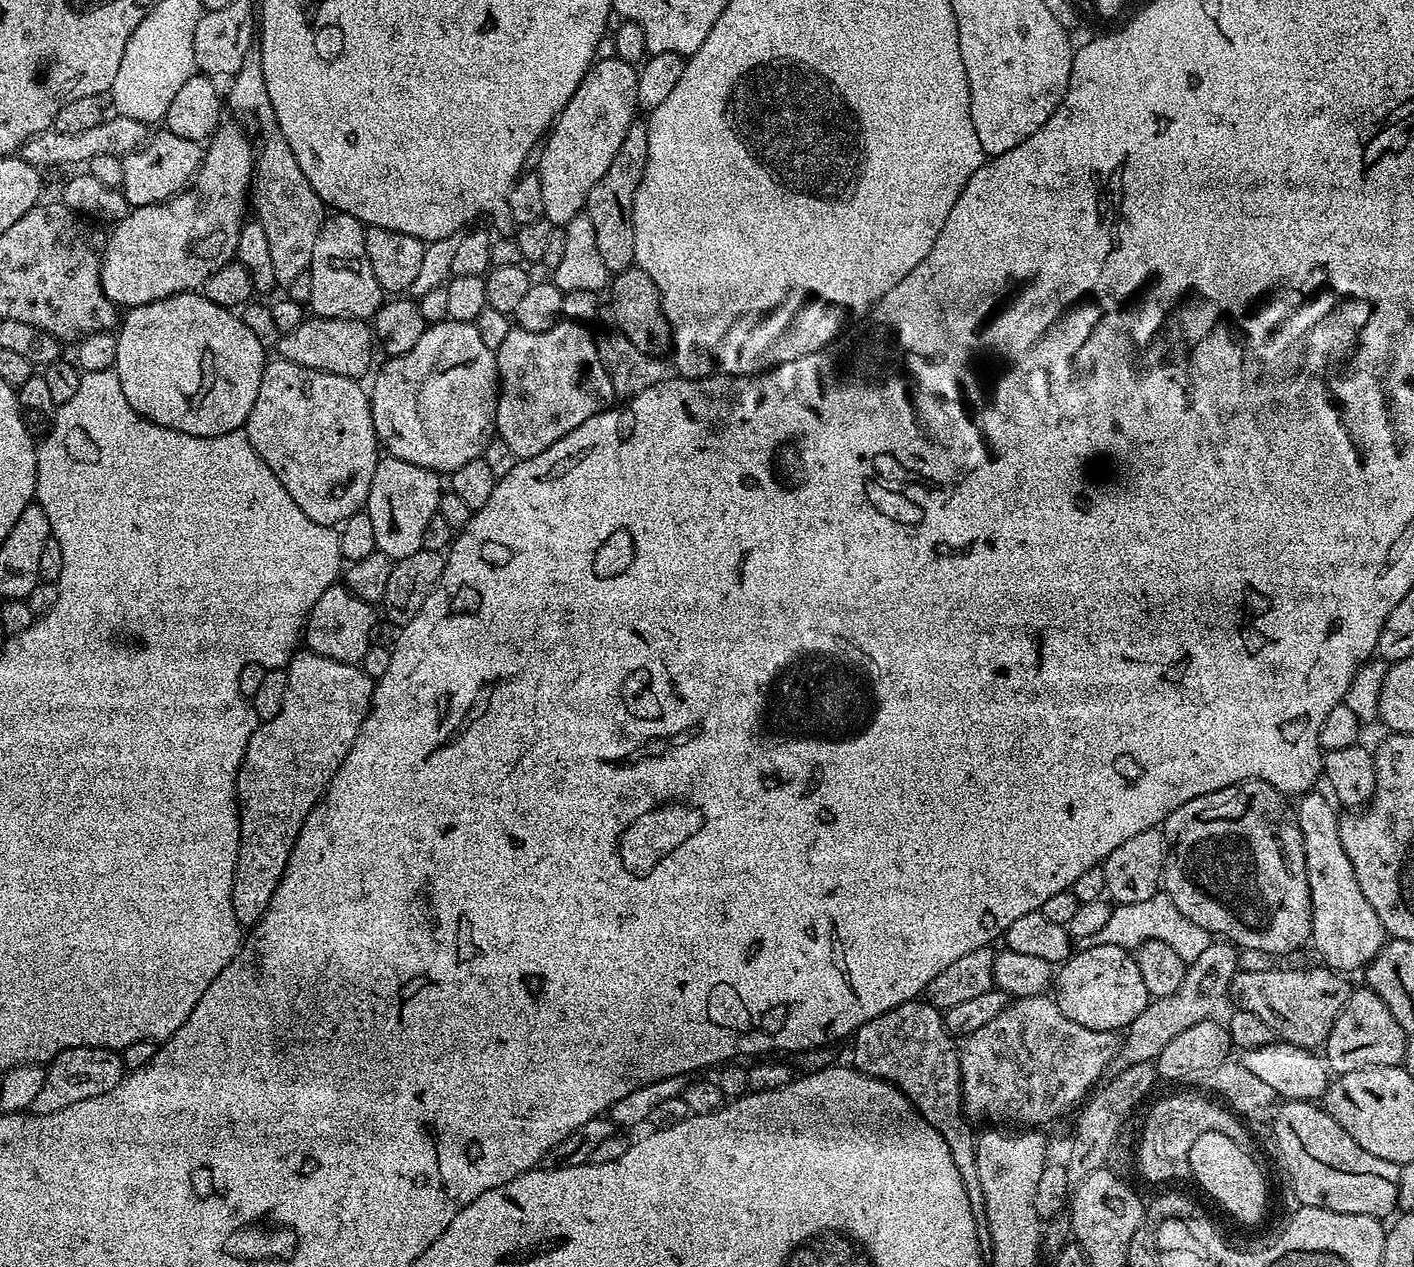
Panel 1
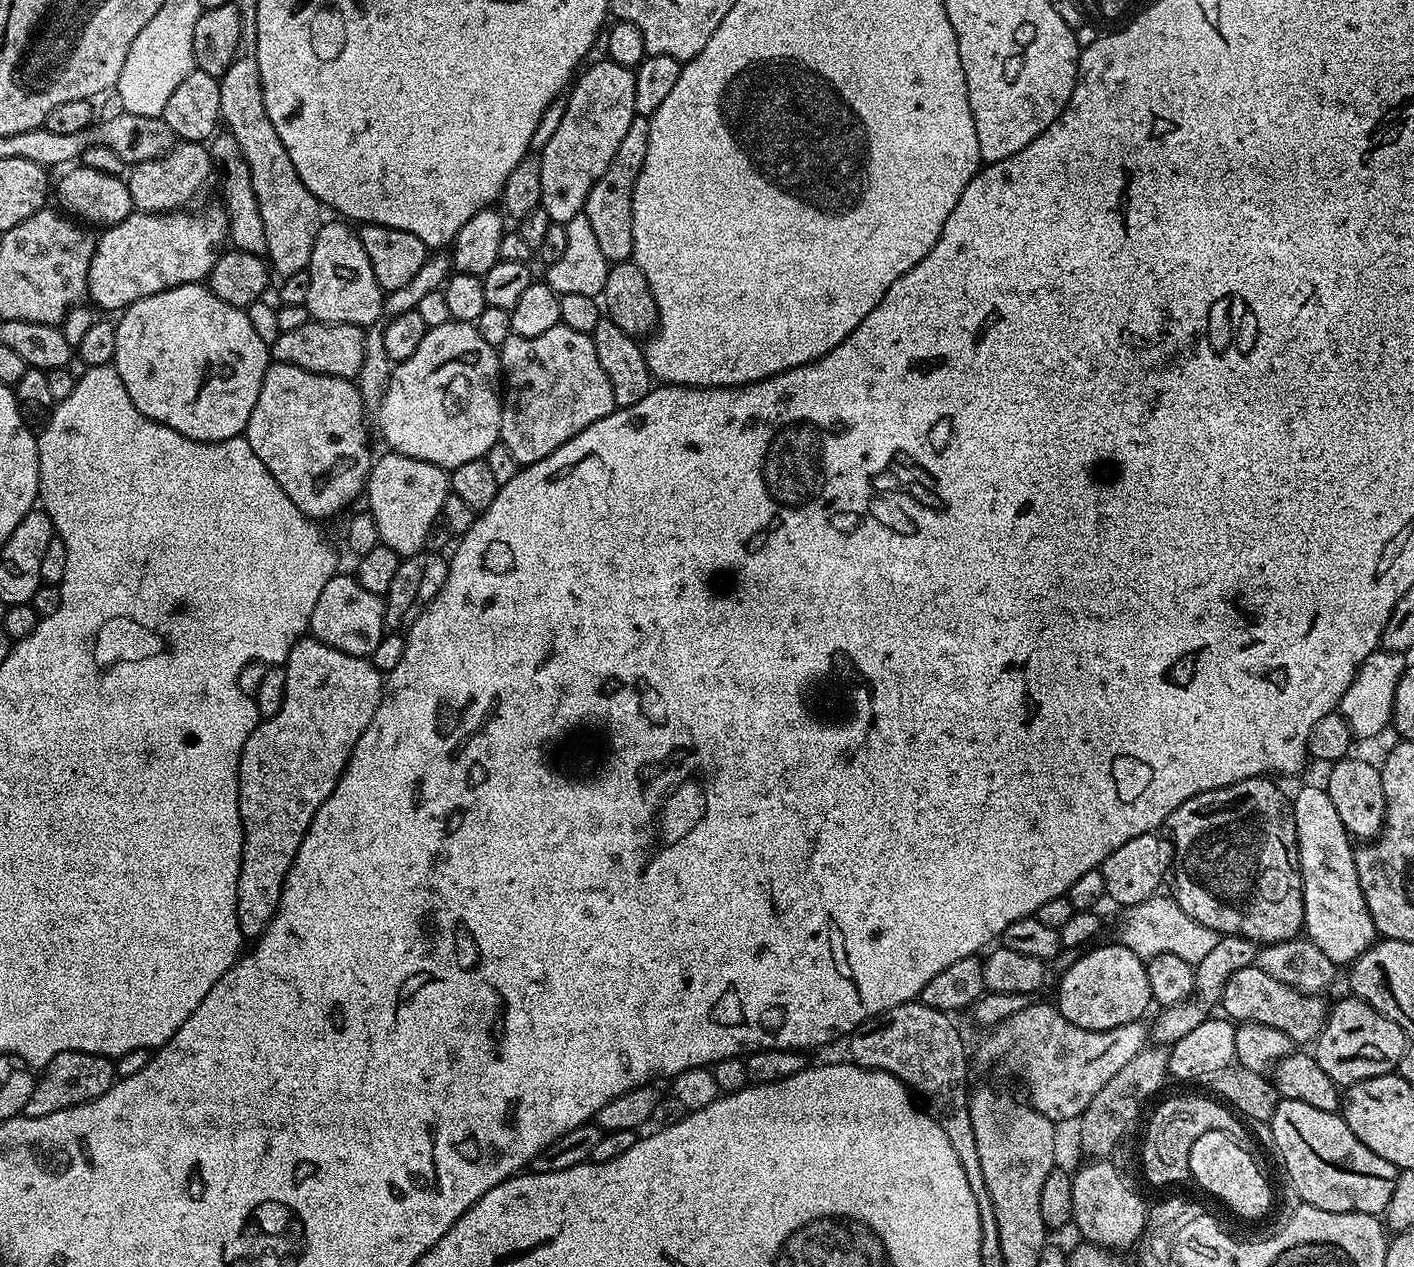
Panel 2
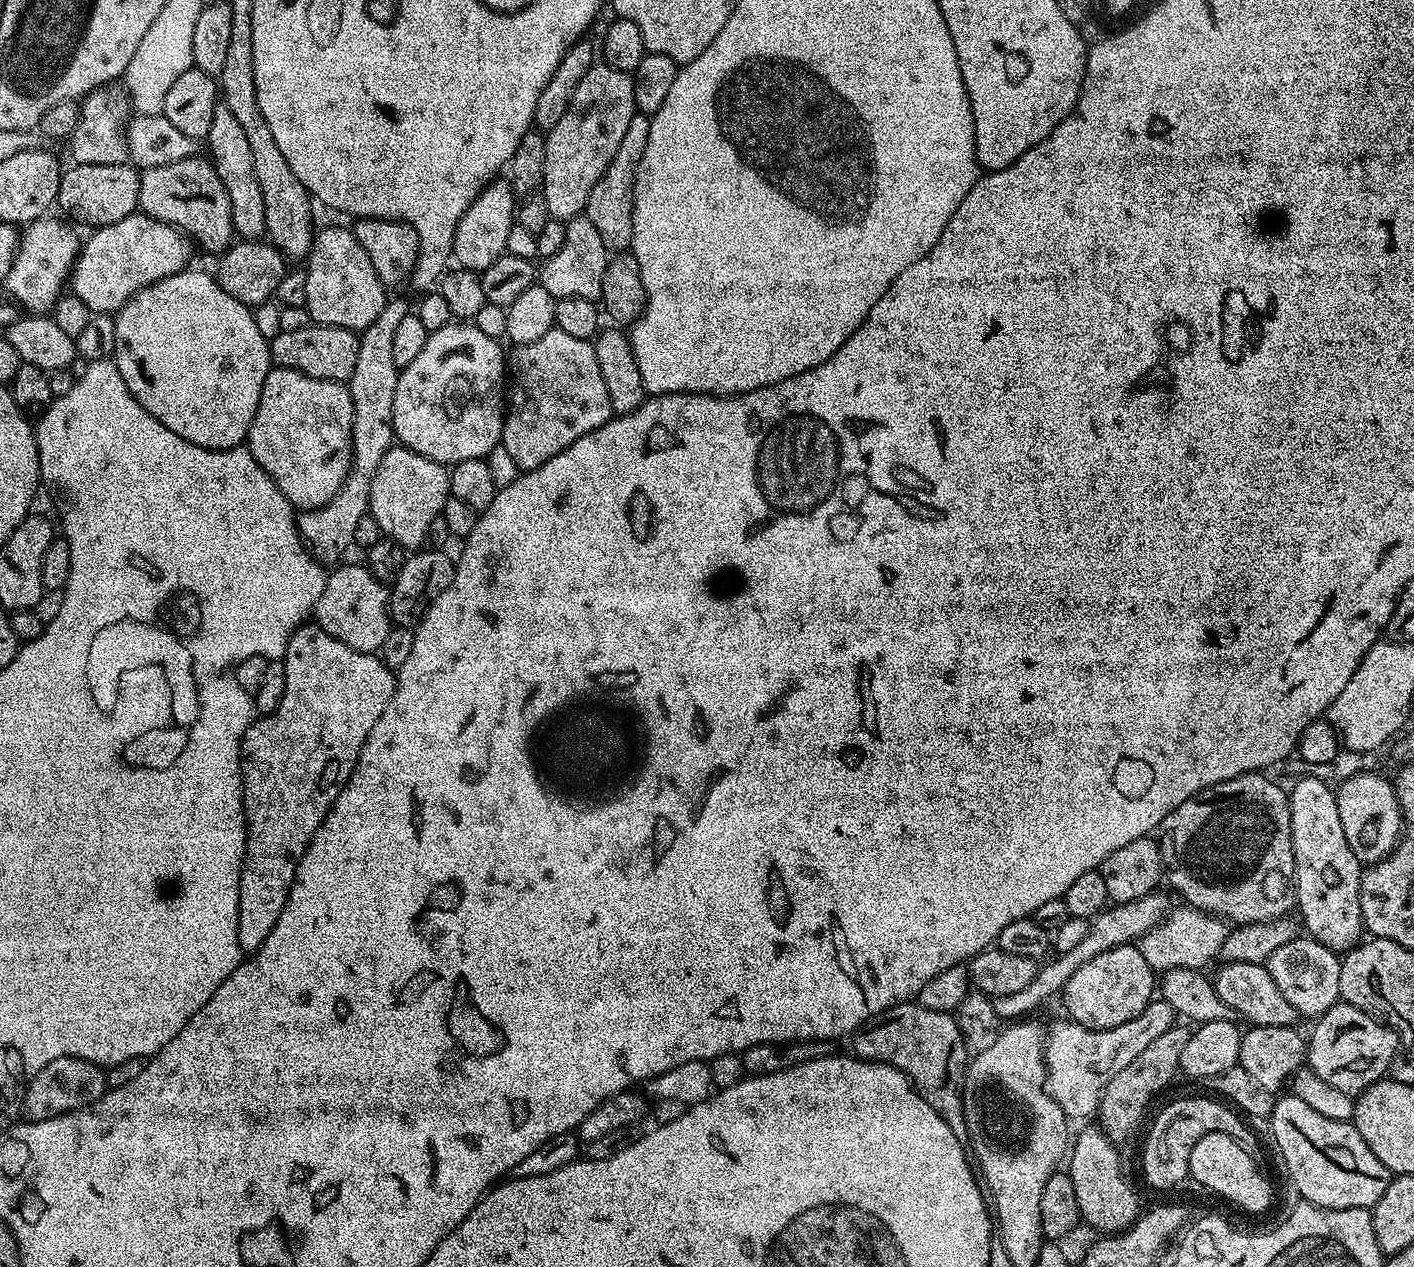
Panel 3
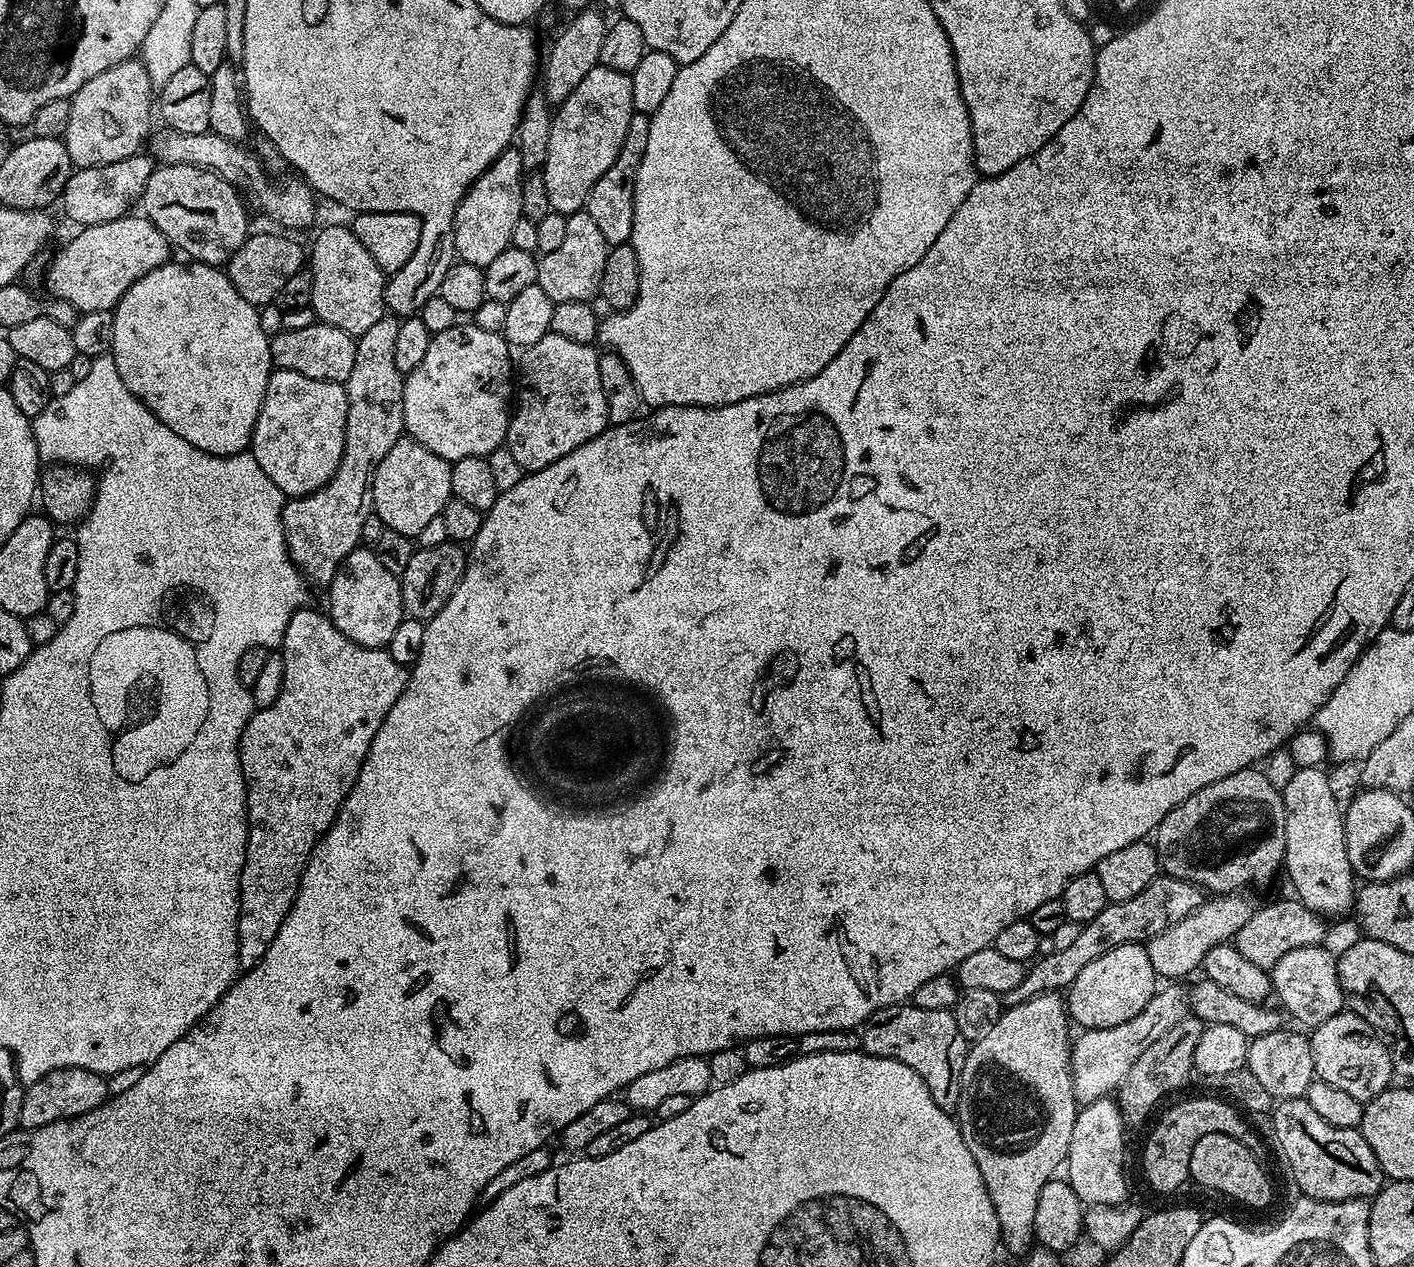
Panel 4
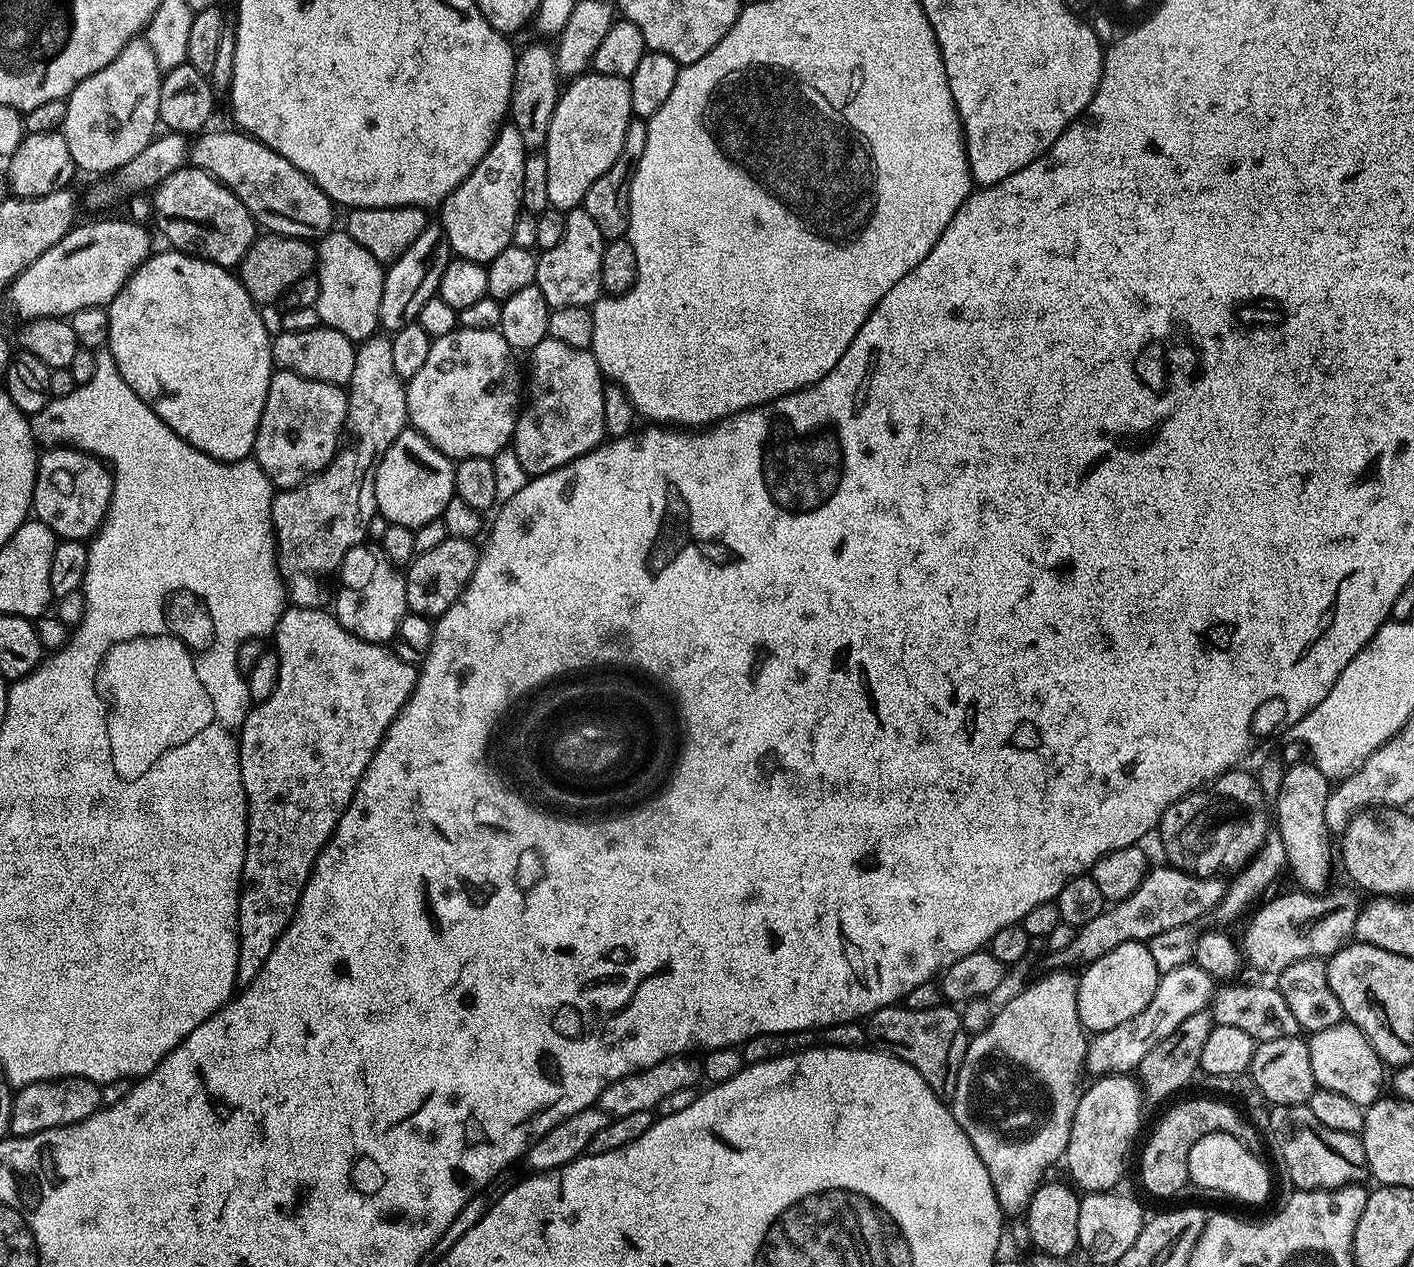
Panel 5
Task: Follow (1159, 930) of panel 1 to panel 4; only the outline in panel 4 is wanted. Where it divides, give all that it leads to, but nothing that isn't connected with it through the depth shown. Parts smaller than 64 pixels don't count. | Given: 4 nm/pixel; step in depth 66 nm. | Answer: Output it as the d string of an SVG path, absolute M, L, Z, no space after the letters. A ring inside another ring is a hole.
M1216 894L1205 899L1198 910L1186 914L1182 922L1174 922L1162 934L1147 941L1146 947L1150 966L1154 966L1157 977L1168 982L1180 982L1183 976L1188 976L1192 971L1199 969L1204 963L1209 950L1214 946L1235 941L1238 930L1250 922L1254 911L1254 904L1244 897L1244 894Z

